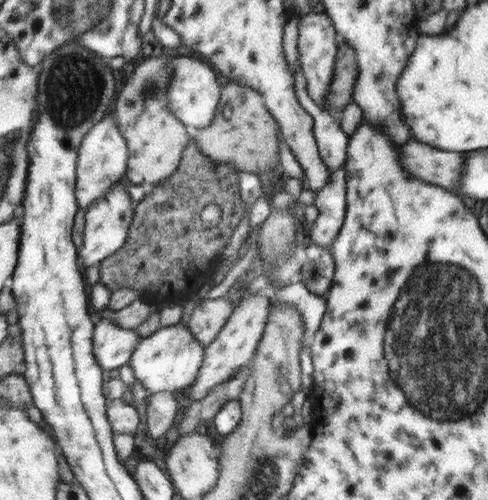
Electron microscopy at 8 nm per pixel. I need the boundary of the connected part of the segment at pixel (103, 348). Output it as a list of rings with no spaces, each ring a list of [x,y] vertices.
[[[110,318],[96,323],[95,354],[103,370],[120,369],[130,361],[142,337],[134,329],[114,324]]]

